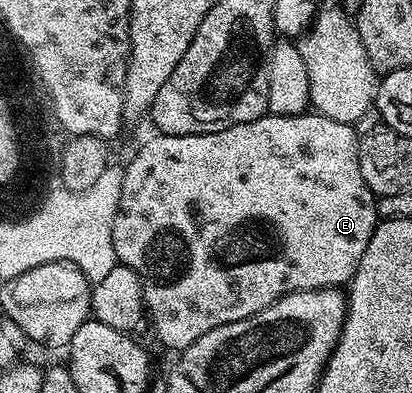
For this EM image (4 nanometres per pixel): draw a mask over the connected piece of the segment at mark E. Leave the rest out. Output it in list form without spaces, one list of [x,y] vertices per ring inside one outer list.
[[[306,110],[297,116],[266,114],[255,122],[243,122],[239,126],[202,136],[157,134],[154,137],[130,158],[129,165],[124,165],[123,190],[119,194],[119,206],[113,223],[113,241],[118,261],[139,274],[148,319],[153,319],[157,336],[167,347],[187,349],[203,338],[203,334],[243,318],[251,318],[288,292],[335,288],[348,285],[352,280],[359,266],[359,258],[363,258],[363,250],[367,250],[367,242],[371,242],[371,234],[379,223],[378,197],[368,188],[359,168],[359,132],[354,125],[335,122]]]

